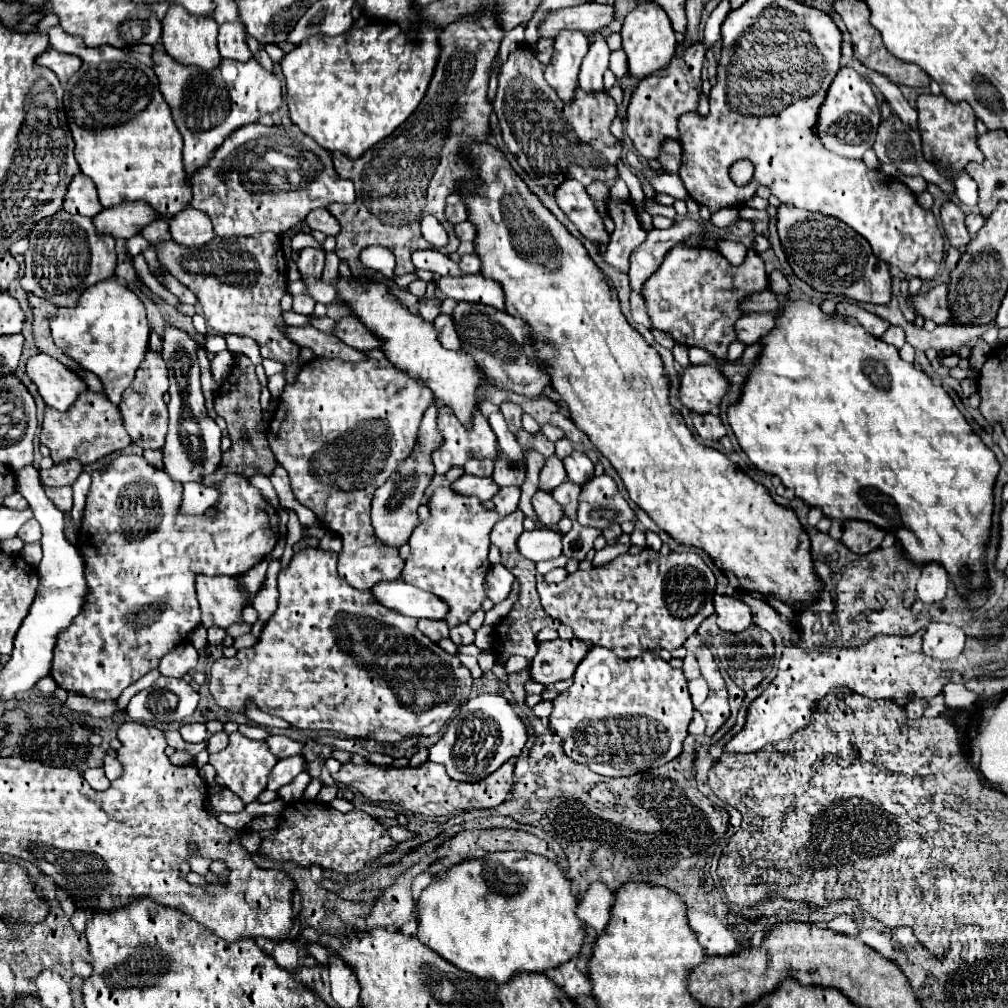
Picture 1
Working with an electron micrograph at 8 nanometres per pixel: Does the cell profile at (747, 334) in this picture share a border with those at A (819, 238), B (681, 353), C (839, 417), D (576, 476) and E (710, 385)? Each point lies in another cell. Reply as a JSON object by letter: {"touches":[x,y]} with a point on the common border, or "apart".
{"A":"apart","B":"apart","C":{"touches":[772,330]},"D":"apart","E":"apart"}

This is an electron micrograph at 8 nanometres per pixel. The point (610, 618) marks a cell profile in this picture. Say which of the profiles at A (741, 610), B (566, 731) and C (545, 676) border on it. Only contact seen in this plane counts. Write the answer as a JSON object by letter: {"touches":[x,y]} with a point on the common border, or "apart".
{"A":{"touches":[712,603]},"B":{"touches":[619,656]},"C":{"touches":[582,640]}}

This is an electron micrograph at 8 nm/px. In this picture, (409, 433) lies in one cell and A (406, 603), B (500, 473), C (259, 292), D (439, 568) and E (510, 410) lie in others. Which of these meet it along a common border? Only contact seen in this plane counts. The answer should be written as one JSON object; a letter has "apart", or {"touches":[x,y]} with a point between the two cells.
{"A":{"touches":[385,581]},"B":"apart","C":{"touches":[297,376]},"D":{"touches":[403,569]},"E":"apart"}

